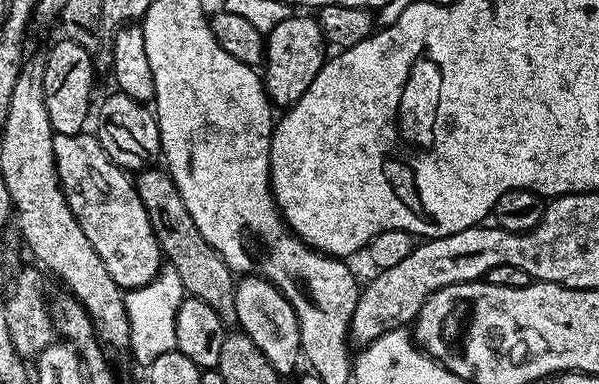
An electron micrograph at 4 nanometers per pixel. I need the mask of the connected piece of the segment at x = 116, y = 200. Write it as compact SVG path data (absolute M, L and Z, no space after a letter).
M83 130L76 134L55 135L54 161L58 185L62 187L76 222L100 256L104 269L119 288L139 288L152 282L163 271L162 248L152 230L144 202L140 202L135 181L114 165L110 155L100 146L97 135L90 133L89 136L88 133Z

